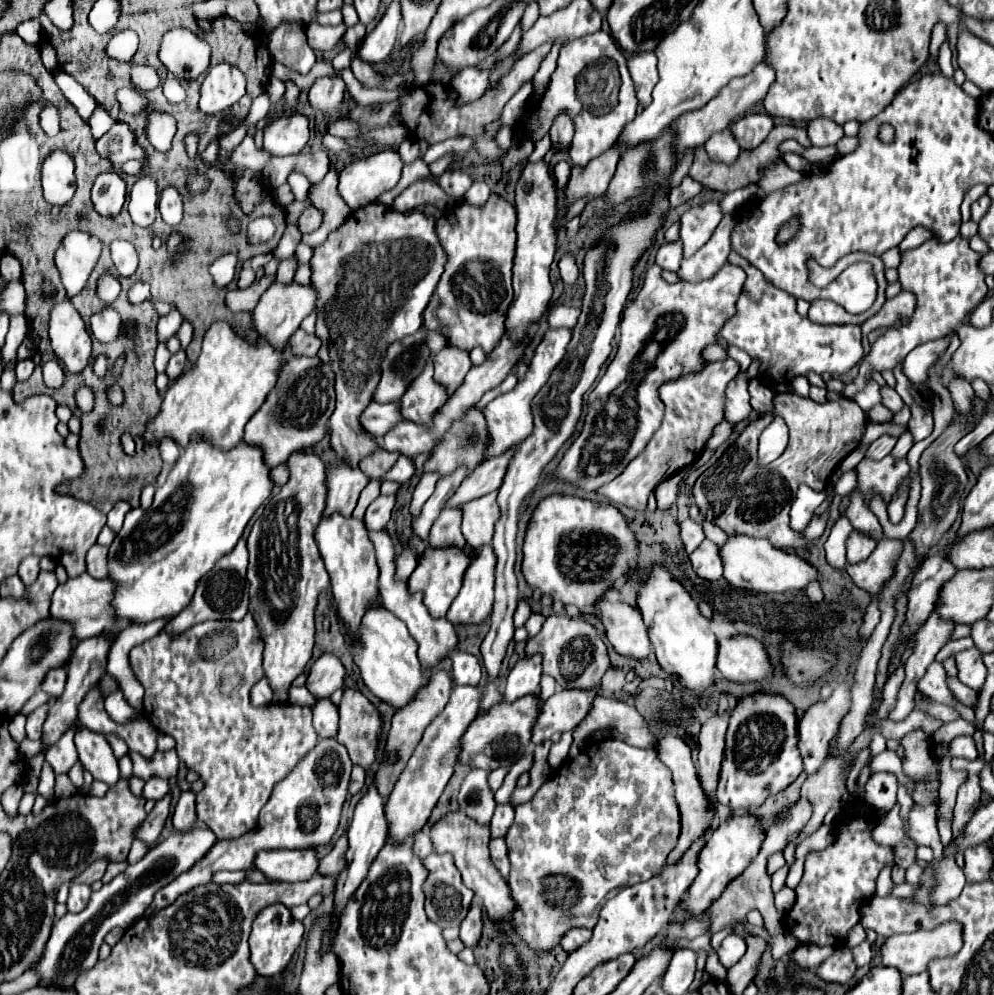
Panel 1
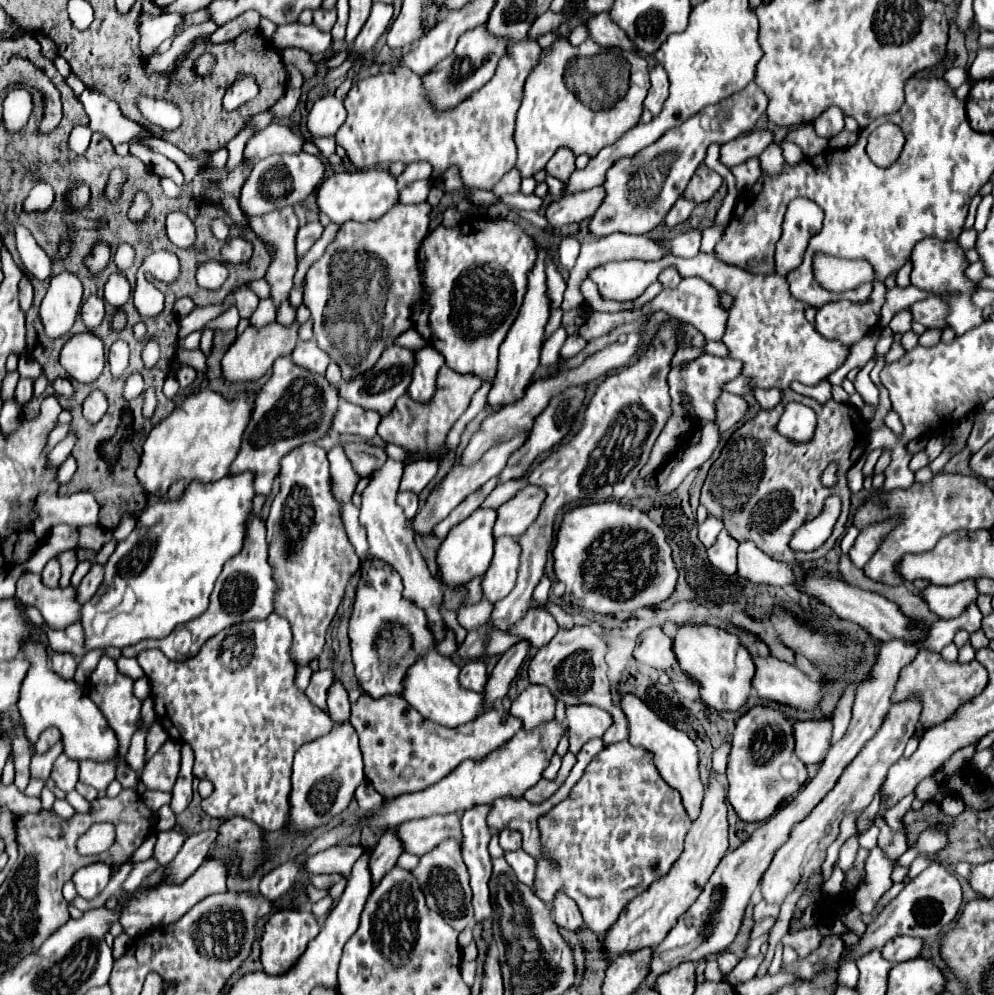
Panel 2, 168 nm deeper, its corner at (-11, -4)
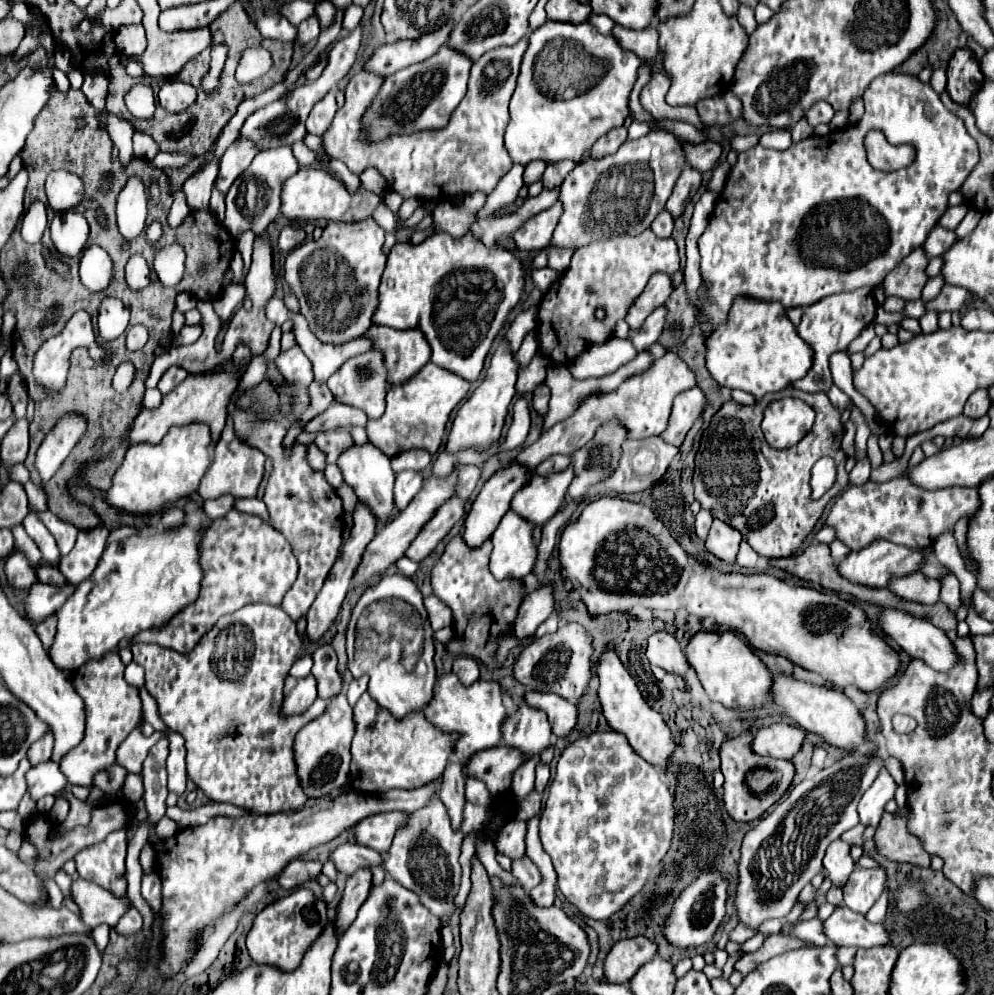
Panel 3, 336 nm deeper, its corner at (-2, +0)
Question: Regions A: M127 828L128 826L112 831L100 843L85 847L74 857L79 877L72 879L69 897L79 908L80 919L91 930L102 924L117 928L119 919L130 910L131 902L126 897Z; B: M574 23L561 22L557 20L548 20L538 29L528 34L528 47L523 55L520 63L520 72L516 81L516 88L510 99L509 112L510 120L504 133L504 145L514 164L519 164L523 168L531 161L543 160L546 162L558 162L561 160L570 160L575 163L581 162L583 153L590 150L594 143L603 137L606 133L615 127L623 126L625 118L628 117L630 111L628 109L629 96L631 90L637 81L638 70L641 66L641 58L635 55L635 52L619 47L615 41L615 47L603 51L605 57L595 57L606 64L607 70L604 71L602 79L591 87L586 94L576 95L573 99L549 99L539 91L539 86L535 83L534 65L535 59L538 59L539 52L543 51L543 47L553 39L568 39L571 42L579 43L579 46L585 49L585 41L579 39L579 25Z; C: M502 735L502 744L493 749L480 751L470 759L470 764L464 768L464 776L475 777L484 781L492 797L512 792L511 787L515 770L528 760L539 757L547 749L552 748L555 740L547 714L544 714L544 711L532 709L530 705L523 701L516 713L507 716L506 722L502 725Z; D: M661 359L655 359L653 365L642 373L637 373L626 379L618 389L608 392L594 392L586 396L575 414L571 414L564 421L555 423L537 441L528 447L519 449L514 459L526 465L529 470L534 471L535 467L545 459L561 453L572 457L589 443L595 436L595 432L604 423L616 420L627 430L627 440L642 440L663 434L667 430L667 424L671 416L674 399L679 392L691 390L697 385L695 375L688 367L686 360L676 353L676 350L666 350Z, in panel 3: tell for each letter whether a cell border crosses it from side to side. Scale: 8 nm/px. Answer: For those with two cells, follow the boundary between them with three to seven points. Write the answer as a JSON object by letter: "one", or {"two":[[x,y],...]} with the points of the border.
{"A":{"two":[[78,877],[91,880],[119,897],[125,897]]},"B":"one","C":{"two":[[502,744],[517,750],[526,761]]},"D":"one"}

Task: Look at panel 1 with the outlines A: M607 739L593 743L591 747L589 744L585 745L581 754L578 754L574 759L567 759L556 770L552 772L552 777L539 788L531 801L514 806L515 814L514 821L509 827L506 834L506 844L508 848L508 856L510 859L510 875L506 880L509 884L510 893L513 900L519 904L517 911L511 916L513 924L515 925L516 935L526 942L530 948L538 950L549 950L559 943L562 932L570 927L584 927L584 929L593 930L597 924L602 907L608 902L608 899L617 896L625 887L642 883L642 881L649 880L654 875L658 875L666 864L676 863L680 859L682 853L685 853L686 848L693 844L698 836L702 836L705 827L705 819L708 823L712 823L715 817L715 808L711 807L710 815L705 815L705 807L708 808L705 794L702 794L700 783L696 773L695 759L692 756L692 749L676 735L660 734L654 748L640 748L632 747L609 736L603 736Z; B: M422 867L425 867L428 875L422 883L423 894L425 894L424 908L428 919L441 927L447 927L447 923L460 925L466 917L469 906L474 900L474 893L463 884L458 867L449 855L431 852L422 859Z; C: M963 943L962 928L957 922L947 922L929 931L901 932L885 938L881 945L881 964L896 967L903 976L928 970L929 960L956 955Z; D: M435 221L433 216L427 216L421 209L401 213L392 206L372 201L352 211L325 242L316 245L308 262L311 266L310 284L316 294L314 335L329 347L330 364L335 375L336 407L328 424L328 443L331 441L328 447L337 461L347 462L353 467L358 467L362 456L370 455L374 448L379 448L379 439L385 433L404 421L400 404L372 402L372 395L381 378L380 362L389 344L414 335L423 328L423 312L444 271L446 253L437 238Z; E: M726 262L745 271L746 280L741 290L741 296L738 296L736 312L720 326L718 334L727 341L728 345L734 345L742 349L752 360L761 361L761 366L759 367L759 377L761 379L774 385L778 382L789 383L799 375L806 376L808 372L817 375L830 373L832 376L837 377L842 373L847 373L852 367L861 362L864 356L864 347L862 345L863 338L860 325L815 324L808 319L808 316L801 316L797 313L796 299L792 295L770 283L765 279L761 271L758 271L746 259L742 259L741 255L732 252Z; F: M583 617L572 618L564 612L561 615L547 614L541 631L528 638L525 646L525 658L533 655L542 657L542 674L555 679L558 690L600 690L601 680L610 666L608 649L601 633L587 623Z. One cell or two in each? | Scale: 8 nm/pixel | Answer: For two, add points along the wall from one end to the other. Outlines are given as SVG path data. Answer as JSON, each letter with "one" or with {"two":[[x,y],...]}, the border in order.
{"A":{"two":[[654,749],[656,756],[669,770],[679,813],[678,837],[666,858],[666,863]]},"B":"one","C":"one","D":{"two":[[372,402],[360,413],[357,421],[367,432],[378,439]]},"E":"one","F":"one"}

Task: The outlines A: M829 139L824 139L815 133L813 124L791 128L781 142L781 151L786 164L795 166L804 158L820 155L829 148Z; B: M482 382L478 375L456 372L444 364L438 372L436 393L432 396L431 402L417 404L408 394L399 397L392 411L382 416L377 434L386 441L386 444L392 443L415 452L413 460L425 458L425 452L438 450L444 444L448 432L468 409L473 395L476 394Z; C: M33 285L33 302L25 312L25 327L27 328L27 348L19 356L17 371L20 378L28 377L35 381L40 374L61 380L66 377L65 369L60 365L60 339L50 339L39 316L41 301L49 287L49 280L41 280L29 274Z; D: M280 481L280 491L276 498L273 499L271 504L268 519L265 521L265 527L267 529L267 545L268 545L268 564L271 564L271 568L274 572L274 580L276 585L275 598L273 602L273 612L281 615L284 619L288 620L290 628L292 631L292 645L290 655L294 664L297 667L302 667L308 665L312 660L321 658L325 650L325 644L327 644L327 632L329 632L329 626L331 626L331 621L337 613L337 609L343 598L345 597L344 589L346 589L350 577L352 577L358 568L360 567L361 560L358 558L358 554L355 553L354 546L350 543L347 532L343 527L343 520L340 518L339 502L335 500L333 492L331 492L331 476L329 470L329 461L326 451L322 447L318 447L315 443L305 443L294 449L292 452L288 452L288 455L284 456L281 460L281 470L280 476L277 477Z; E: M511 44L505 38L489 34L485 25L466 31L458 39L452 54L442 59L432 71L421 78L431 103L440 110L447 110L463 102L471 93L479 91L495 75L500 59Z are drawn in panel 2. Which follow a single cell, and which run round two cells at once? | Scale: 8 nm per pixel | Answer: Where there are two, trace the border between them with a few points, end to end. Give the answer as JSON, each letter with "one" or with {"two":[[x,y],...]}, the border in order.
{"A":{"two":[[784,140],[793,142],[804,157]]},"B":"one","C":{"two":[[25,352],[40,365],[43,371]]},"D":"one","E":"one"}

